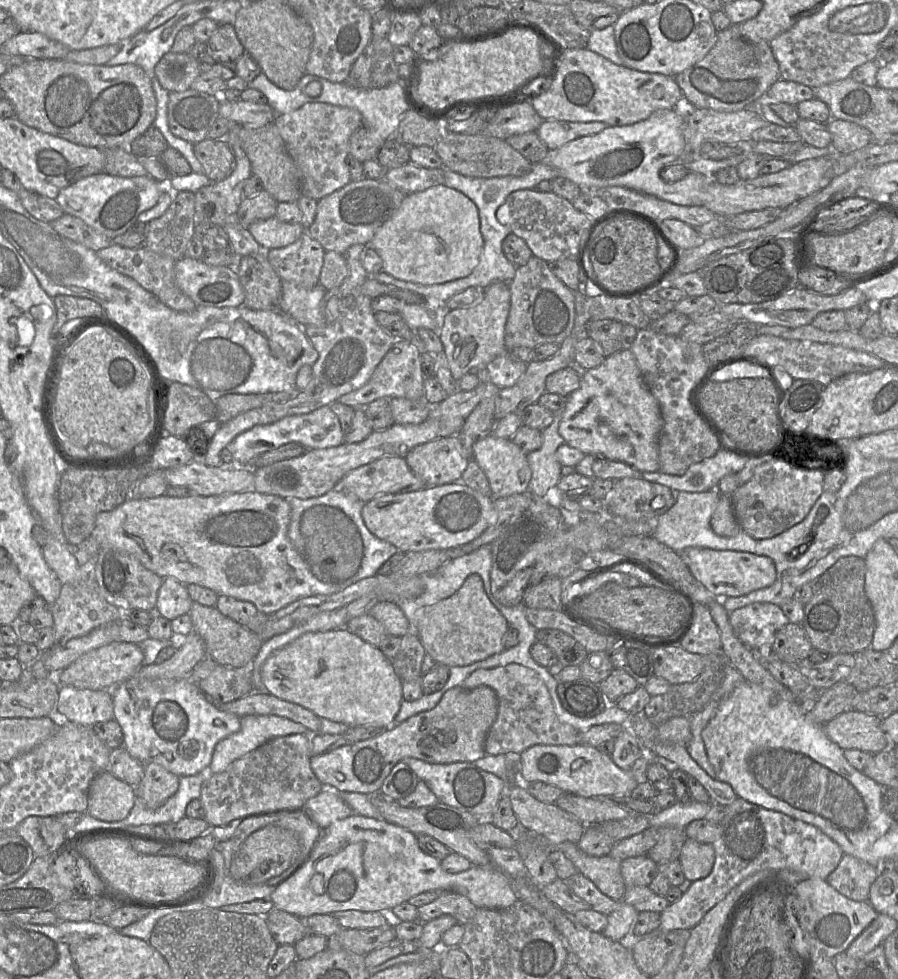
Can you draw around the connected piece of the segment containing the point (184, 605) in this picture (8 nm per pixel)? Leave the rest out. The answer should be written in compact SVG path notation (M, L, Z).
M163 578L158 591L154 615L159 615L170 621L190 614L192 600L187 588L174 578Z

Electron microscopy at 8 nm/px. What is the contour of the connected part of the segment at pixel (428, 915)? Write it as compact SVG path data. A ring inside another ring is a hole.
M441 891L434 901L417 909L418 921L423 925L443 915L450 915L463 926L475 917L478 910L468 897L452 891Z

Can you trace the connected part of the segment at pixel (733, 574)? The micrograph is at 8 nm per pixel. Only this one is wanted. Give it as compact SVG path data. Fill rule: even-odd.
M688 547L679 554L692 575L720 599L743 596L770 586L776 580L775 563L767 556L743 551L713 550L700 547Z

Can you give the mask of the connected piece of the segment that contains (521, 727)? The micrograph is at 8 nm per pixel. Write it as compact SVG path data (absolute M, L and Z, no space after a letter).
M511 663L491 669L478 669L460 686L465 688L488 686L497 695L498 713L484 742L486 754L521 754L529 747L539 744L572 746L579 743L579 731L559 720L546 684L531 668Z

